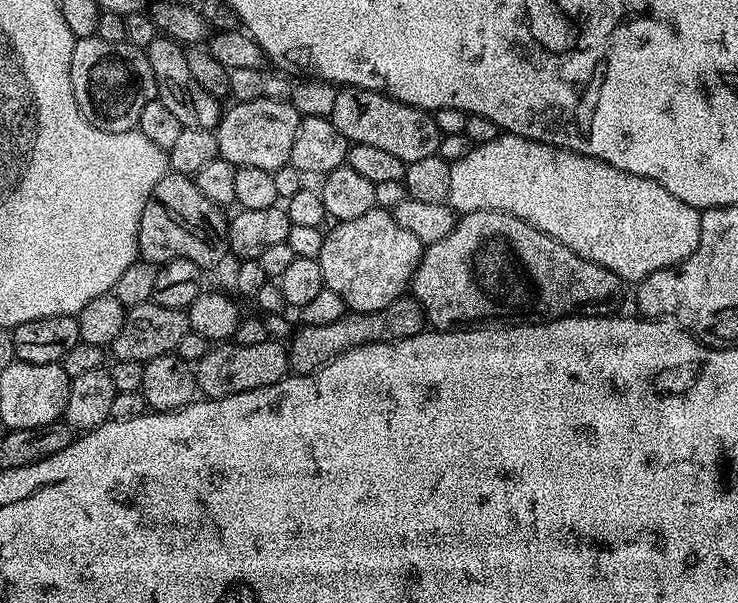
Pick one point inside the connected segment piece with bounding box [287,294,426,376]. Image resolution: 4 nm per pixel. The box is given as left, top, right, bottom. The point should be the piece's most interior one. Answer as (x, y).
(312, 347)

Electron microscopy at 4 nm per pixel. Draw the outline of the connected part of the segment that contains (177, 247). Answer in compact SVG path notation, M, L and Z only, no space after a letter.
M169 171L158 186L154 186L142 210L138 226L140 256L157 266L165 264L167 260L186 258L200 265L201 269L208 270L211 264L229 255L228 222L225 209L210 202L210 198L205 198L193 177Z

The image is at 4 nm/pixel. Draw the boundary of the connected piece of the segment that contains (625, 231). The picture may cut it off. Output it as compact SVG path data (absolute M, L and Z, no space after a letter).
M502 134L494 138L494 142L473 146L466 158L458 158L458 162L451 166L447 203L457 213L490 210L522 218L538 231L562 242L562 246L574 250L574 254L598 266L606 266L606 270L618 274L622 281L642 281L658 270L680 264L696 252L701 209L674 198L674 194L658 186L656 180L626 174L626 170L618 170L592 156L557 148L554 144Z

